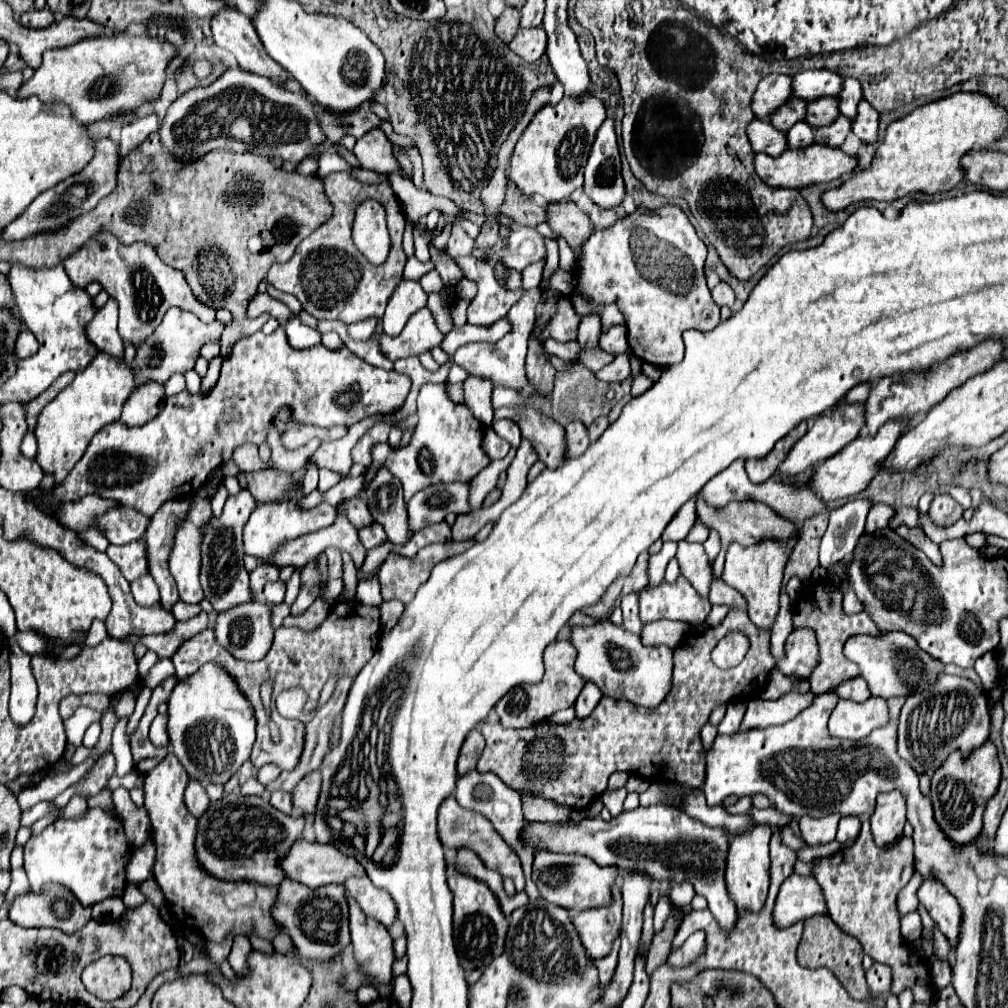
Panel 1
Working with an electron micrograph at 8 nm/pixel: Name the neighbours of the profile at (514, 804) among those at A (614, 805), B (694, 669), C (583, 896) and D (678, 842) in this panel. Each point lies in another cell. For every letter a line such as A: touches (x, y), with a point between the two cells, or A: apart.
A: apart
B: touches (499, 779)
C: touches (532, 877)
D: touches (521, 833)

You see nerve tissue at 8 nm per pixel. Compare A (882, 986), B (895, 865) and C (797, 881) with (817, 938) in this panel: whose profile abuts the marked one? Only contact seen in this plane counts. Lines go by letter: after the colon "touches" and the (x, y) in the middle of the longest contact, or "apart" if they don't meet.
A: touches (867, 984)
B: touches (847, 933)
C: touches (816, 915)

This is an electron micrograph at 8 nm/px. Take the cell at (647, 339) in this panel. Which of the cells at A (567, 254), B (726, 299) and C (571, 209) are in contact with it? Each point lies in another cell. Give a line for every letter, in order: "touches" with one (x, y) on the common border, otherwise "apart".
A: touches (576, 264)
B: touches (713, 299)
C: touches (585, 242)

